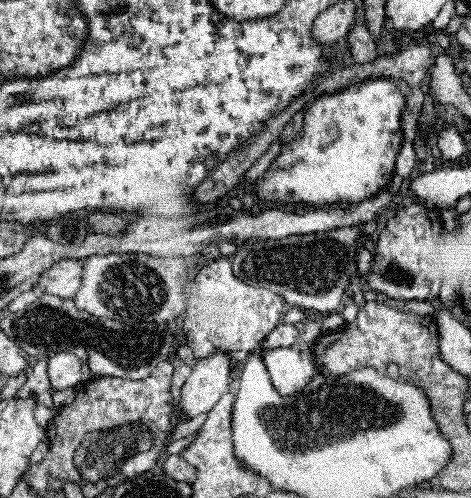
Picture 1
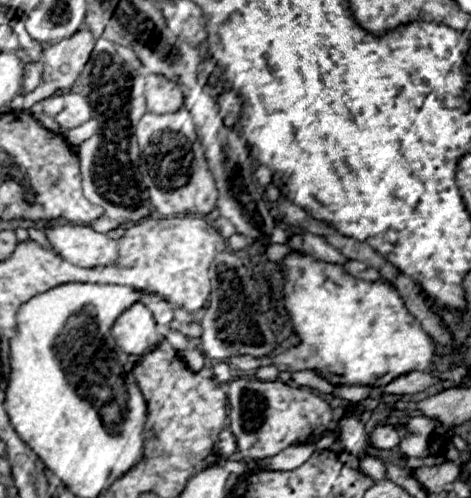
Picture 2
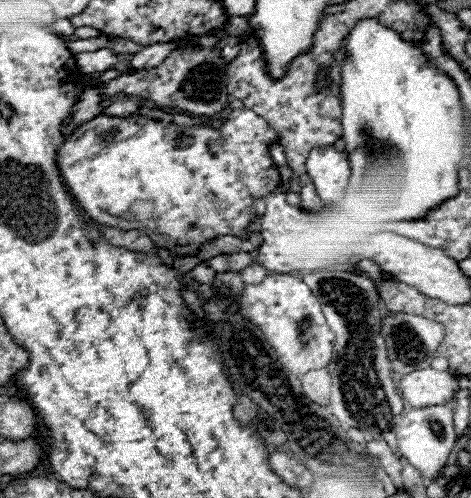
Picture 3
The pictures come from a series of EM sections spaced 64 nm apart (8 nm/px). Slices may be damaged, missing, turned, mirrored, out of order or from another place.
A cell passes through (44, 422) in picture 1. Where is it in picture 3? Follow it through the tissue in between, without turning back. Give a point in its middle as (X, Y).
(425, 436)

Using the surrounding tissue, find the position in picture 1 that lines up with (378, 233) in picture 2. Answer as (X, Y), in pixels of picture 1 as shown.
(257, 107)

